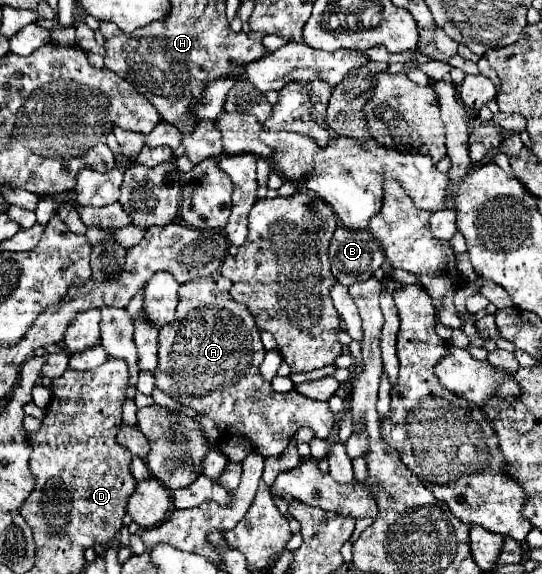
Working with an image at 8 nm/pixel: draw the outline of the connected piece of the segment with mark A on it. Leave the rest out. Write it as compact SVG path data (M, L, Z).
M195 277L189 283L179 287L179 305L177 319L171 325L165 325L159 331L159 367L155 371L155 385L169 393L175 401L185 407L193 407L199 415L211 417L221 435L225 437L247 437L257 453L263 457L281 455L289 445L289 439L297 429L309 427L315 431L315 437L327 439L333 425L335 415L331 413L327 403L307 399L295 391L291 393L275 393L271 383L259 375L259 365L263 363L265 349L261 343L261 335L255 329L255 321L249 309L229 295L229 291L219 291L213 277Z

